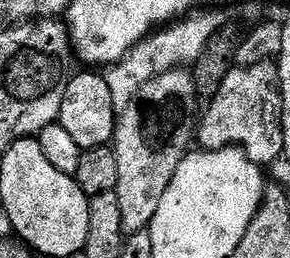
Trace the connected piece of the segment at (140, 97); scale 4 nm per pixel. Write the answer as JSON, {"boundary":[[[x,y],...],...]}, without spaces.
{"boundary":[[[187,69],[168,70],[142,86],[130,100],[129,106],[118,114],[114,139],[114,151],[118,164],[115,192],[121,213],[121,228],[125,235],[147,231],[152,225],[154,212],[158,212],[158,204],[162,204],[162,196],[166,196],[166,188],[170,188],[170,180],[174,180],[174,172],[178,172],[178,164],[182,164],[182,160],[193,149],[194,139],[198,134],[196,90],[198,90],[198,84]]]}

